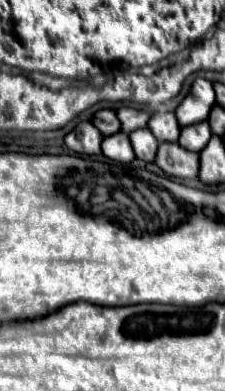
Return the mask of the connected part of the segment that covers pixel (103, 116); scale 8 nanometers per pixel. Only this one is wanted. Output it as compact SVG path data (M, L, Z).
M98 110L92 118L92 124L102 132L102 136L112 136L120 130L120 122L114 110Z

